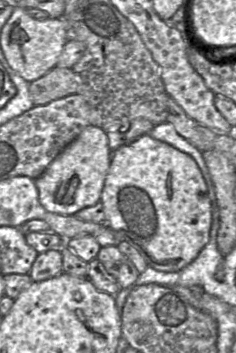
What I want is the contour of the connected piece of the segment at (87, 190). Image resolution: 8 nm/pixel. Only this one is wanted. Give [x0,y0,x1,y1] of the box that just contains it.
[35,125,111,216]

